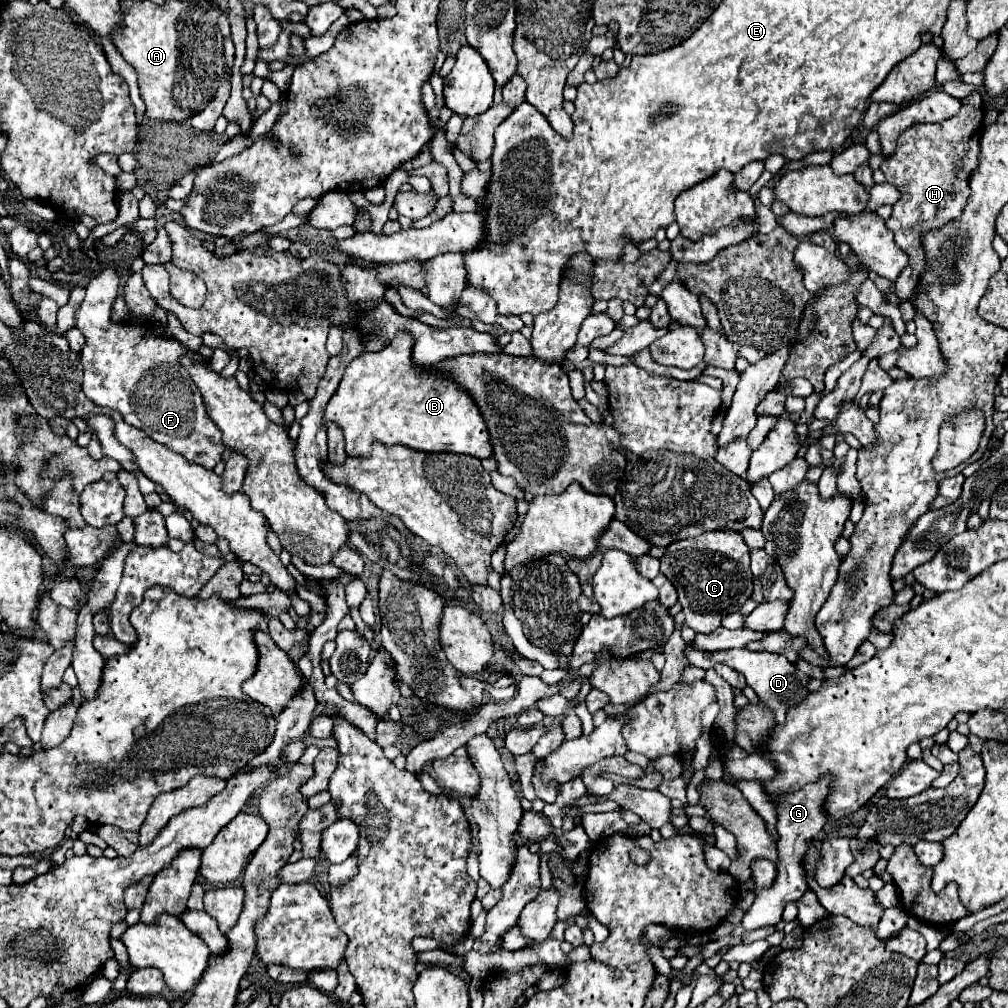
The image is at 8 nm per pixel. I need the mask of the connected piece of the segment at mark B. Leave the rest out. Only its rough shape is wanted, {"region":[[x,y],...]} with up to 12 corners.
{"region":[[412,337],[346,367],[324,411],[346,455],[374,443],[490,457],[448,377],[418,375]]}

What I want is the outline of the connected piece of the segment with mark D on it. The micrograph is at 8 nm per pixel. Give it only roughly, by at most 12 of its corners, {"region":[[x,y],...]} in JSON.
{"region":[[686,647],[692,665],[728,663],[762,703],[786,721],[810,677],[778,653]]}

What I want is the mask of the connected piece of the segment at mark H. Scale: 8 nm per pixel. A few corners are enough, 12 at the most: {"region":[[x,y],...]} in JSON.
{"region":[[980,93],[898,137],[880,171],[900,191],[886,227],[922,271],[922,235],[960,219],[984,131]]}

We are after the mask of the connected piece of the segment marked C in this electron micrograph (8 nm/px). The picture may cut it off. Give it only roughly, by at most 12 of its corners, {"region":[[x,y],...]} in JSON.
{"region":[[730,529],[674,541],[660,573],[686,625],[712,633],[752,595]]}

